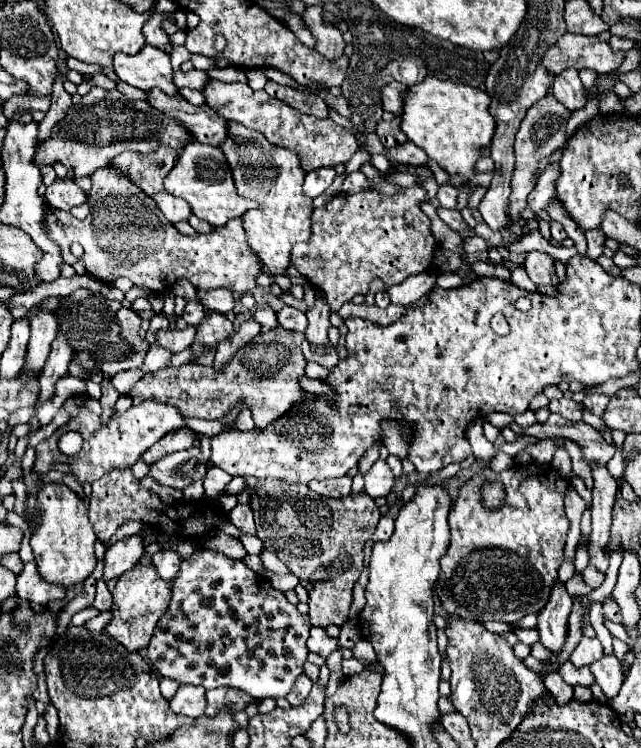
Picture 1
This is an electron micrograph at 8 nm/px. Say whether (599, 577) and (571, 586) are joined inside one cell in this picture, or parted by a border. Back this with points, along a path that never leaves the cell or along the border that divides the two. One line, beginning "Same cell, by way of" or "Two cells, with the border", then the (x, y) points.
Two cells, with the border (582, 574), (586, 584), (588, 584), (591, 588), (594, 589)

